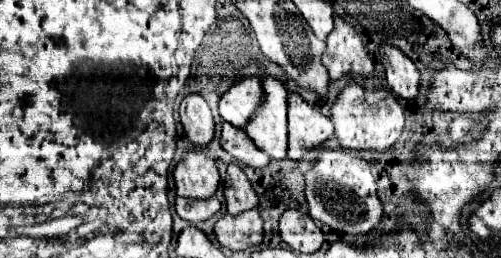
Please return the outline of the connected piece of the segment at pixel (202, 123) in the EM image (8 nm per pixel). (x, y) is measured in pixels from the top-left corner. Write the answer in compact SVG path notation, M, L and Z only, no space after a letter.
M189 94L183 98L179 106L181 124L185 128L185 134L195 146L205 146L211 142L215 132L215 122L209 110L209 104L199 94Z

